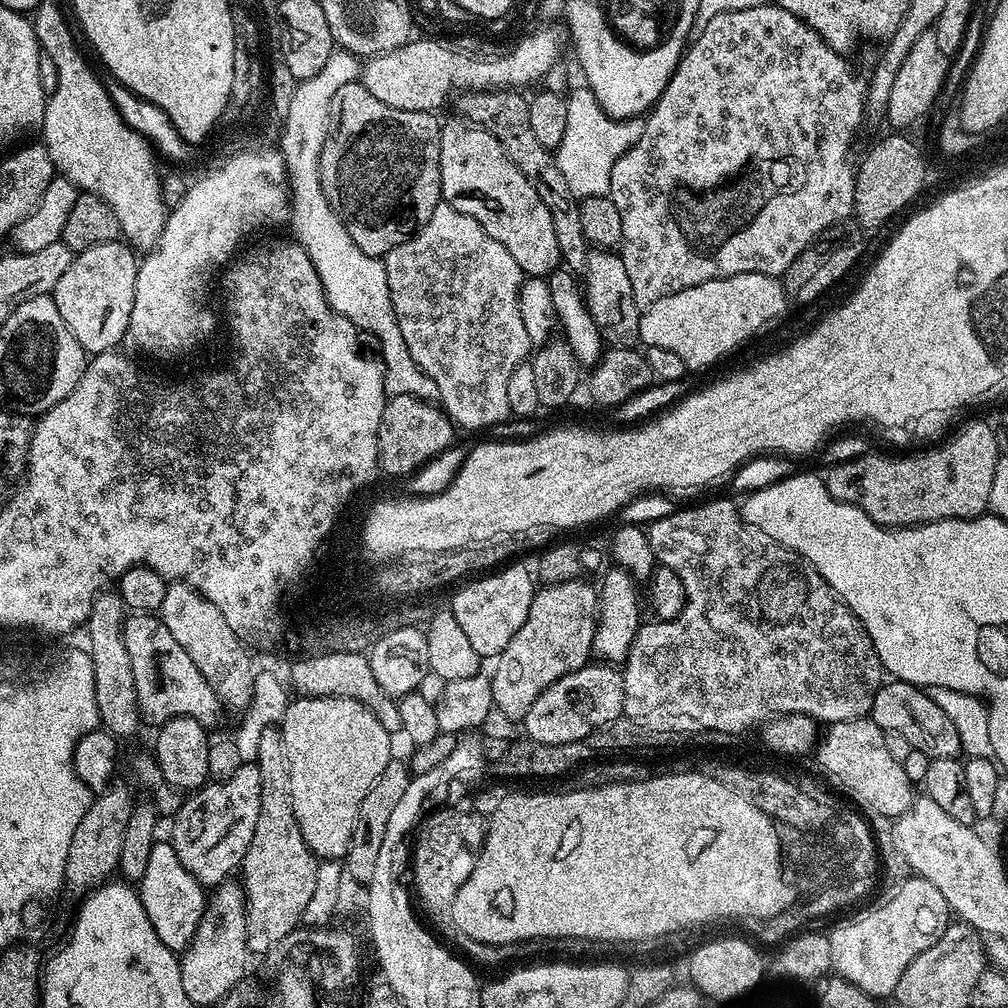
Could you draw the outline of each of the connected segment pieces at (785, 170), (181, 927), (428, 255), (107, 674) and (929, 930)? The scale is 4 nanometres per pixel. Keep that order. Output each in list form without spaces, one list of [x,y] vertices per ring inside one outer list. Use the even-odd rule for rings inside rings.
[[[766,2],[750,10],[730,10],[726,14],[717,14],[695,33],[666,90],[647,113],[641,138],[615,162],[611,174],[610,195],[622,214],[624,265],[626,274],[630,274],[630,286],[641,310],[658,302],[658,298],[678,294],[678,290],[698,286],[707,280],[747,272],[783,277],[784,271],[817,238],[853,215],[856,168],[854,160],[852,164],[852,143],[856,140],[860,123],[866,117],[868,86],[865,77],[860,77],[844,60],[847,59],[834,51],[809,24],[790,14],[790,10],[782,10],[774,2]]]
[[[158,842],[152,847],[146,874],[142,874],[138,881],[138,891],[150,926],[154,926],[154,934],[162,938],[170,951],[183,954],[204,917],[206,889],[194,879],[190,870],[186,870],[186,866],[182,866],[182,862],[178,862],[178,854],[171,842]]]
[[[443,202],[430,222],[405,244],[394,246],[383,257],[390,282],[390,302],[398,318],[398,330],[406,338],[410,358],[438,386],[439,403],[453,425],[464,428],[492,428],[510,416],[509,398],[504,400],[504,368],[521,364],[520,350],[528,346],[526,326],[520,313],[520,285],[526,277],[502,242],[494,242],[474,218]]]
[[[105,590],[96,596],[86,621],[90,640],[88,653],[94,666],[95,698],[98,702],[101,725],[120,740],[132,735],[139,724],[142,724],[137,706],[137,690],[134,688],[133,666],[123,636],[125,619],[126,609],[119,591]]]
[[[917,876],[910,878],[890,898],[860,911],[857,918],[828,934],[833,971],[873,998],[891,997],[910,962],[936,945],[952,922],[951,908],[938,886]]]

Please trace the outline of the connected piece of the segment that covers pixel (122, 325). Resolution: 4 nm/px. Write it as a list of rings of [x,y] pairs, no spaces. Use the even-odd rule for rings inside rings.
[[[111,240],[98,246],[90,246],[85,252],[75,253],[70,262],[70,270],[66,270],[66,274],[62,274],[62,278],[58,278],[58,282],[52,287],[50,295],[58,306],[58,314],[66,318],[66,326],[70,326],[74,338],[78,338],[85,353],[113,351],[119,345],[116,343],[119,340],[121,343],[127,337],[131,311],[134,310],[139,269],[137,253],[127,243]]]

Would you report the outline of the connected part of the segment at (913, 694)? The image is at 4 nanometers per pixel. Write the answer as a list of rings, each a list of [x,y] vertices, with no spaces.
[[[890,680],[882,684],[876,692],[869,717],[885,733],[896,733],[905,736],[912,749],[918,749],[929,759],[950,758],[959,759],[963,753],[961,738],[954,722],[927,694],[915,684]]]

